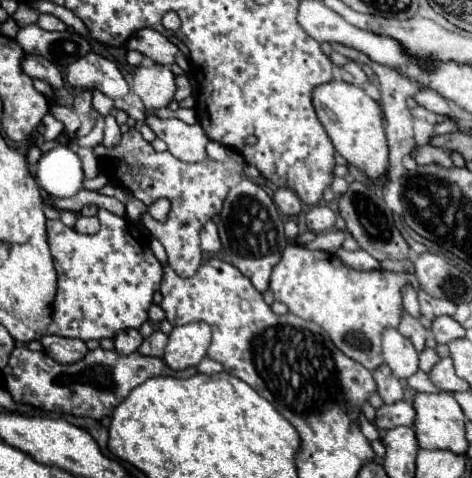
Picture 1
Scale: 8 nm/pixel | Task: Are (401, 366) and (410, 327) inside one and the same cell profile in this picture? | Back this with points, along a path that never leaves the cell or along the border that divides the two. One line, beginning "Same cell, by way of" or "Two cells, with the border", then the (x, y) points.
Two cells, with the border (397, 327), (400, 334), (408, 338), (419, 353)

